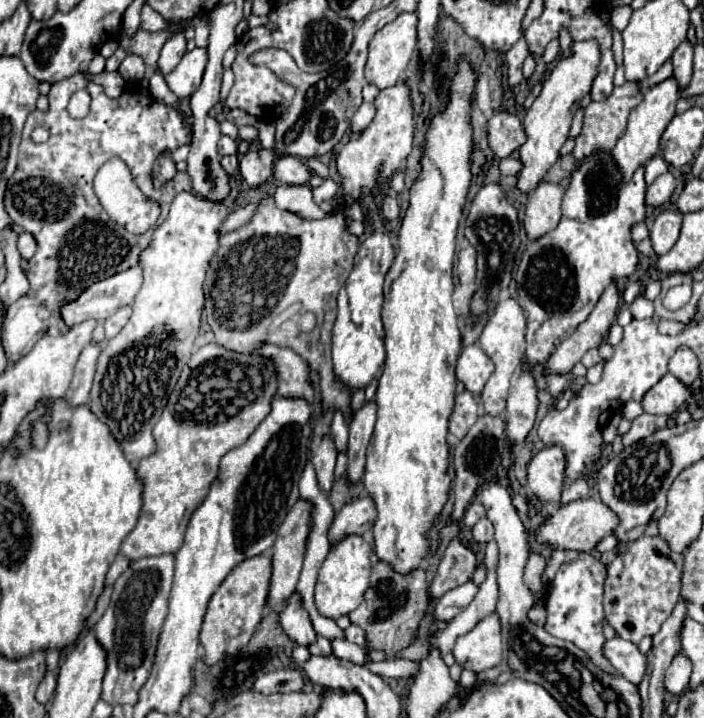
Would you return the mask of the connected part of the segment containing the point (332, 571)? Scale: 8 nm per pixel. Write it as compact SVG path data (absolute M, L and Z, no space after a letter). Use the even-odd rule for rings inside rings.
M347 535L339 543L335 543L321 565L317 585L315 585L315 605L323 617L339 619L341 615L349 615L363 601L363 593L369 587L371 545L363 541L359 535Z

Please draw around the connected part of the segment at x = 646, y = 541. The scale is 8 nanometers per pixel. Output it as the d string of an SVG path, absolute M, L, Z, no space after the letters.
M639 537L627 543L625 549L607 567L605 579L605 617L621 639L639 643L645 635L655 635L661 623L671 615L679 601L683 575L683 553L671 551L667 541L657 537Z

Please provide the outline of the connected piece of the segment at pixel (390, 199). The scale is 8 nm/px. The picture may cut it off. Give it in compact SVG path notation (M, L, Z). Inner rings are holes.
M389 193L389 195L383 199L383 207L381 207L381 211L383 211L383 217L389 219L389 221L399 217L399 203L397 203L397 199L395 199L393 193Z

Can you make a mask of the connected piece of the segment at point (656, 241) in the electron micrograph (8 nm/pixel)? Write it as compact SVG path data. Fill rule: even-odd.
M661 211L655 217L655 225L649 237L653 241L653 249L657 255L667 253L675 245L675 241L679 239L681 221L683 221L683 215L679 211Z

